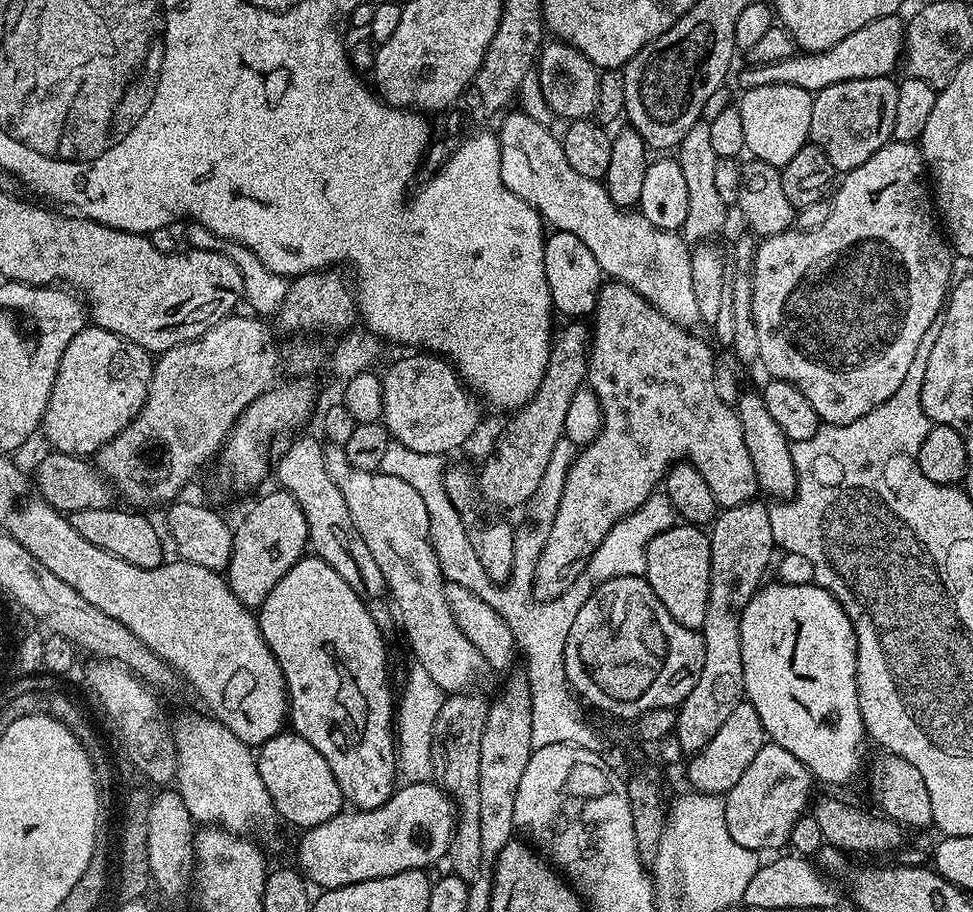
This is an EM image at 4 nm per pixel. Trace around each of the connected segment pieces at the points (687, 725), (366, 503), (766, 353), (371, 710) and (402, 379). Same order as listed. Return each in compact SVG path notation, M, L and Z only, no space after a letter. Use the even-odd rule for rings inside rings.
M759 499L748 500L742 506L725 508L717 515L710 525L710 598L706 602L706 622L702 629L704 637L704 665L702 674L690 690L690 694L679 705L676 713L675 735L686 754L695 754L706 747L710 738L722 730L722 722L730 718L734 706L738 706L745 699L744 675L742 674L742 612L746 610L746 602L754 598L754 594L762 587L765 579L764 571L773 563L772 552L777 551L774 533L770 530L769 505L760 504Z
M328 444L324 449L326 471L334 478L334 486L342 490L342 498L346 498L346 510L350 510L350 518L362 538L366 542L366 550L378 562L378 570L382 570L382 578L386 585L387 595L392 595L396 608L400 611L400 624L404 627L404 636L416 655L415 663L430 674L445 694L455 694L471 689L476 676L486 672L484 655L462 634L458 622L450 614L450 606L444 593L445 579L441 557L432 542L430 535L432 522L426 510L426 502L422 502L422 494L410 486L410 482L402 482L402 478L391 476L382 471L367 472L355 469L347 461L343 447L338 444Z
M889 142L884 144L882 150L878 150L870 158L866 158L866 162L862 162L862 166L852 168L849 172L843 173L841 180L844 181L842 181L841 184L839 181L838 187L835 189L834 195L831 197L832 213L830 214L830 218L826 218L826 222L822 222L822 226L818 226L818 230L810 230L809 232L789 230L782 234L763 237L763 239L755 245L755 256L752 260L751 268L753 282L753 320L756 323L758 338L760 339L759 363L761 365L764 364L765 370L769 372L767 375L771 377L771 379L785 380L794 386L798 386L798 390L802 390L802 394L806 394L806 398L812 400L812 405L816 412L819 408L824 408L824 402L860 402L860 392L862 392L862 390L856 392L856 384L858 384L858 386L866 386L866 384L896 384L897 386L902 386L902 382L906 378L906 370L910 370L910 362L914 362L914 354L918 354L918 346L922 342L922 338L926 333L933 331L934 325L937 323L938 317L941 315L942 309L945 307L946 301L950 296L950 285L954 280L954 275L952 276L952 260L954 261L954 252L950 247L949 241L946 239L945 233L942 231L941 225L938 223L938 216L934 211L934 196L930 191L929 181L926 179L924 157L915 143Z
M305 554L280 579L278 586L274 586L274 590L270 590L270 594L263 600L258 609L262 638L266 642L266 646L270 646L270 650L284 675L284 684L288 688L288 720L291 731L302 738L306 738L306 742L310 742L310 746L314 746L314 750L318 750L318 754L322 754L322 758L326 758L330 770L334 770L338 790L342 790L345 801L356 810L381 808L398 787L397 737L394 735L394 694L392 698L392 688L388 685L388 652L384 649L384 636L380 633L375 618L368 613L368 608L364 602L366 602L365 597L357 591L353 581L351 579L348 581L334 565L327 564L326 561L319 560L318 557L311 556L311 554Z
M439 354L420 355L424 356L404 356L382 372L382 423L395 443L436 458L443 452L462 447L471 438L480 420L480 412L472 405L473 397L445 357Z

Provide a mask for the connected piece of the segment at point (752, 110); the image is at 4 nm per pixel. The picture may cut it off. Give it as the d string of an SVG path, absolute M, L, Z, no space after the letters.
M776 83L745 89L742 95L738 110L742 114L742 131L746 139L744 147L747 153L753 159L764 161L772 167L784 167L809 141L813 93L793 84Z

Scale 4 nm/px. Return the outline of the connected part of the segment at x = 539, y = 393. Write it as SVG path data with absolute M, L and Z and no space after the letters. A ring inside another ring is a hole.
M568 322L564 329L555 333L552 349L546 362L546 374L542 382L523 408L519 409L504 424L496 436L496 449L478 468L478 496L481 501L496 508L516 508L524 504L540 488L548 463L556 452L556 443L564 432L568 411L576 391L585 387L588 378L588 353L590 351L590 328L584 322Z

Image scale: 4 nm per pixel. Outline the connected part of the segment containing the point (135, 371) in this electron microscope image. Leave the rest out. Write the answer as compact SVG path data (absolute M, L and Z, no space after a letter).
M86 326L74 338L58 362L58 374L50 390L50 402L46 402L42 436L52 443L57 452L65 452L81 458L95 457L100 447L110 442L142 410L148 397L148 387L152 381L154 360L142 346L122 338L105 328Z

